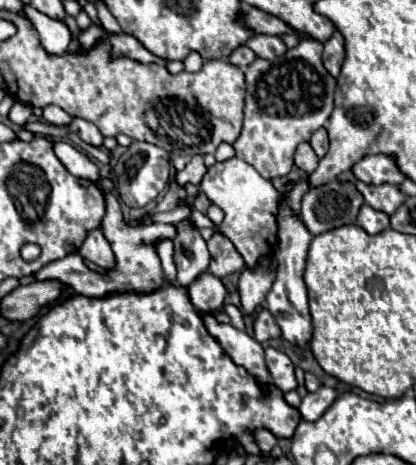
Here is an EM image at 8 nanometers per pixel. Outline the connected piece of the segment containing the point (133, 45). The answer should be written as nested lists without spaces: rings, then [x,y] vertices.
[[[113,34],[109,38],[109,42],[113,42],[113,50],[117,50],[117,54],[129,54],[129,58],[133,60],[139,60],[139,62],[145,62],[147,60],[147,50],[143,48],[143,44],[131,36],[131,34]]]

